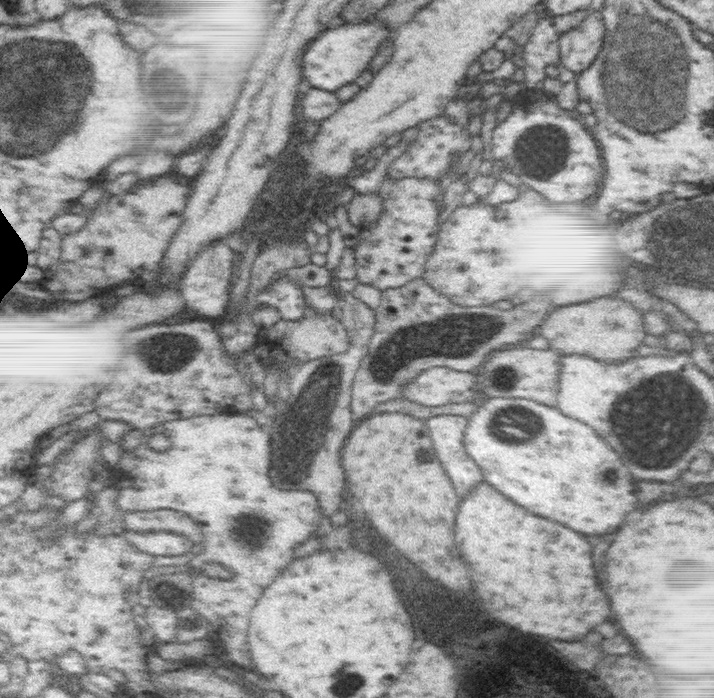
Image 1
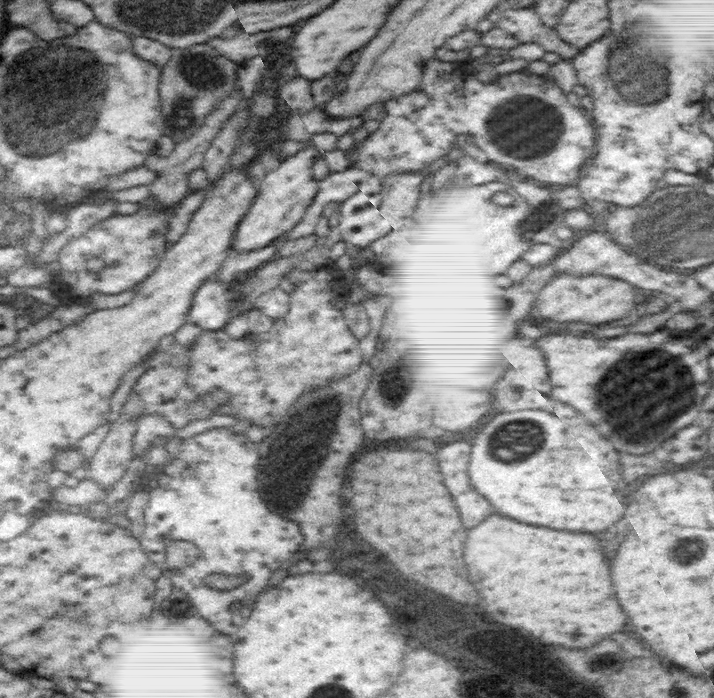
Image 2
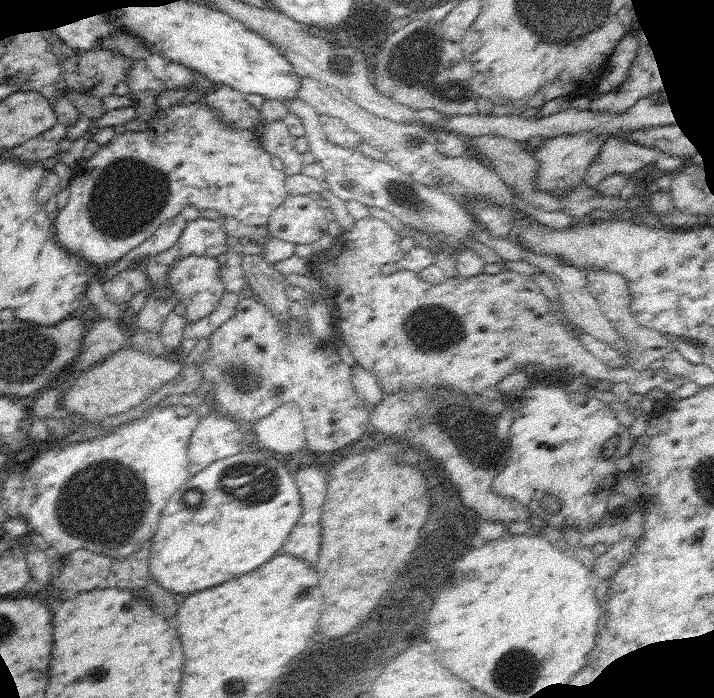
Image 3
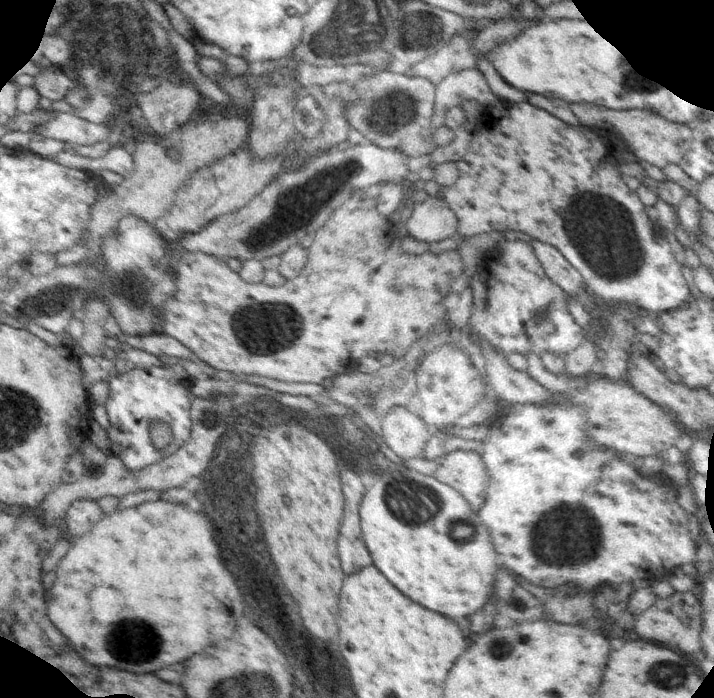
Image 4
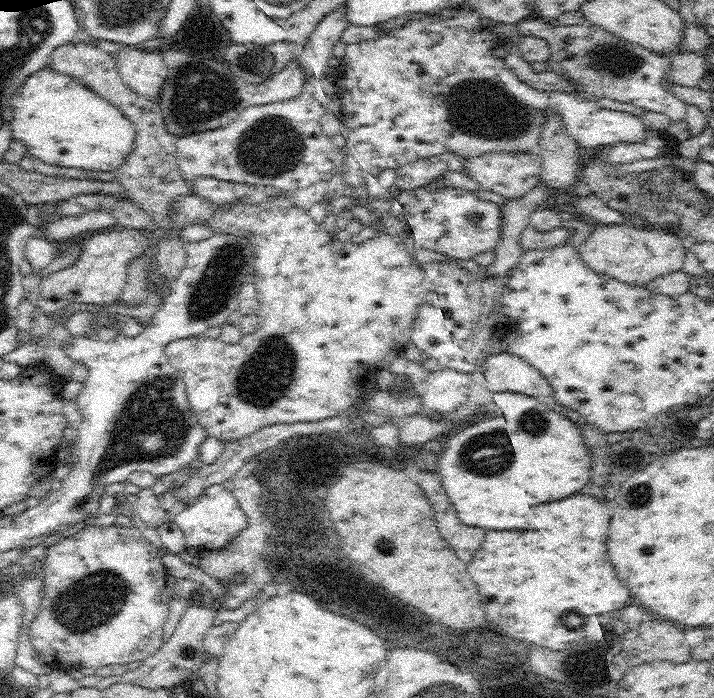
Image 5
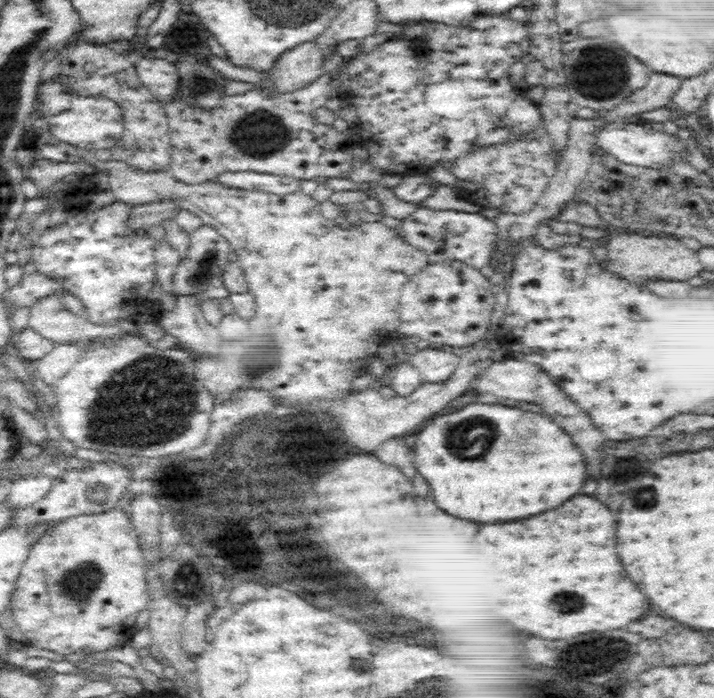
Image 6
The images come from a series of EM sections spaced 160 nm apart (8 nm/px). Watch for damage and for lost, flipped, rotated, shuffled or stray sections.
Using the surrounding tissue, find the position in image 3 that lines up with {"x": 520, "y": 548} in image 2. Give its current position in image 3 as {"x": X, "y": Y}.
{"x": 260, "y": 590}

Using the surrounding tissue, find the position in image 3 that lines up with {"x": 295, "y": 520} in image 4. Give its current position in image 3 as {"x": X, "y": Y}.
{"x": 382, "y": 541}

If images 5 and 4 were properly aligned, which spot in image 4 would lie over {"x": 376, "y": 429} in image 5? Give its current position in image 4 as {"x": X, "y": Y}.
{"x": 327, "y": 411}

